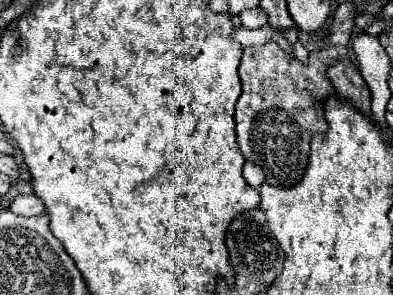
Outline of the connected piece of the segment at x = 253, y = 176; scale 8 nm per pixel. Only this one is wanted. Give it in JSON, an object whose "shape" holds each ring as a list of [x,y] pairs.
{"shape":[[[246,162],[244,164],[242,176],[248,182],[248,186],[252,186],[252,188],[260,188],[262,182],[264,182],[264,172],[258,166],[252,166],[252,162]]]}

